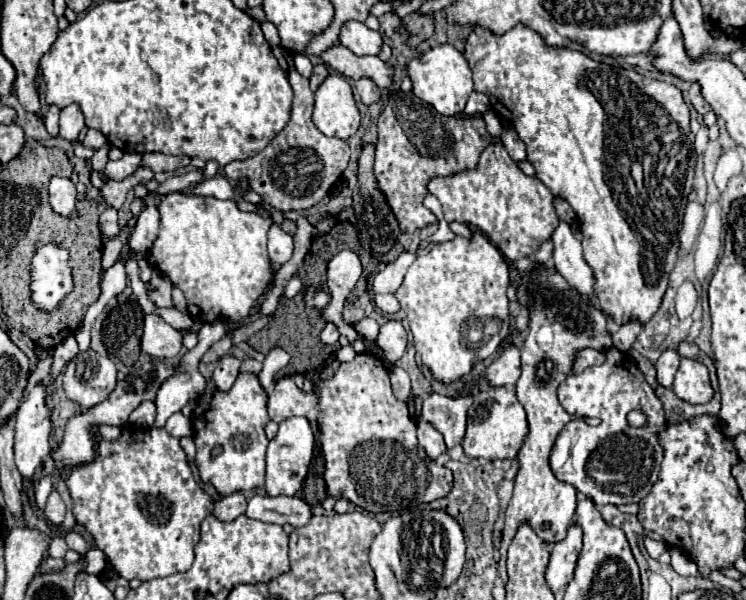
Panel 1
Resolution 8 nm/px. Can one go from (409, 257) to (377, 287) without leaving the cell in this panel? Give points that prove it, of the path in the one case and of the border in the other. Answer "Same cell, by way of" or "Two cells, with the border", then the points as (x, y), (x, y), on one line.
Same cell, by way of (396, 276)

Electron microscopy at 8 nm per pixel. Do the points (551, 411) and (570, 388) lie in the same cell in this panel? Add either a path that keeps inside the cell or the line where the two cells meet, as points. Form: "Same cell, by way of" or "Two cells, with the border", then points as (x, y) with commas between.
Two cells, with the border (573, 373), (560, 384), (557, 391), (558, 400), (564, 407), (564, 410), (570, 414), (571, 421), (560, 430), (552, 446), (549, 457), (550, 466)

